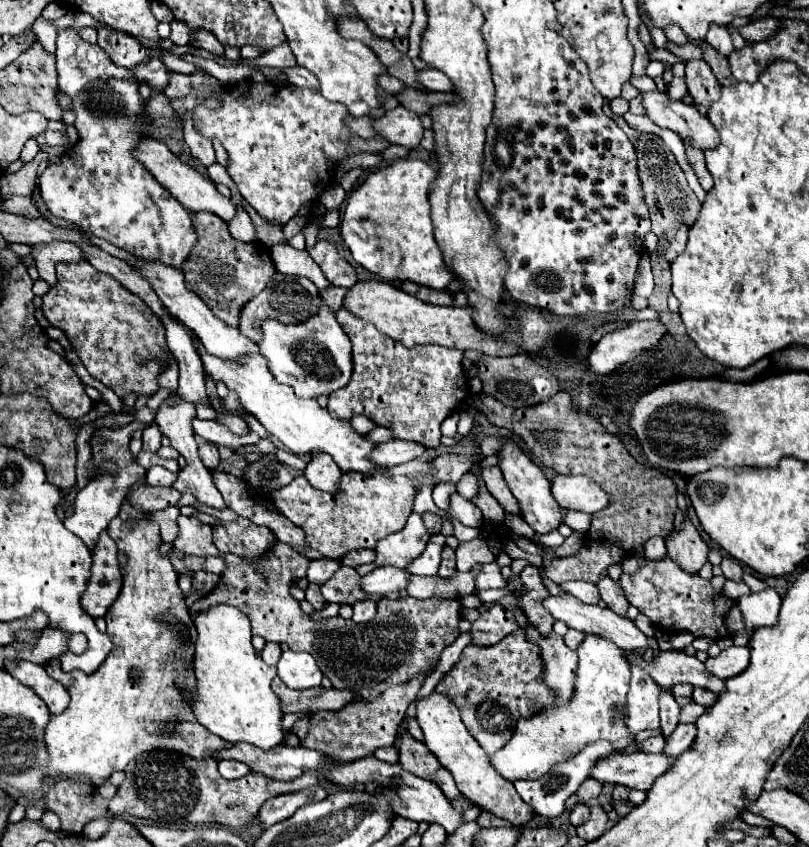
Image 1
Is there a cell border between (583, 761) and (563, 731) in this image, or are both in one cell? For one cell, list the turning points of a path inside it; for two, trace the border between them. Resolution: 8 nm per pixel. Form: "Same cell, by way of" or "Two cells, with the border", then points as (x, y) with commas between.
Two cells, with the border (553, 766), (573, 756), (573, 753), (578, 753), (579, 749), (582, 749), (585, 745), (590, 745), (602, 739)

